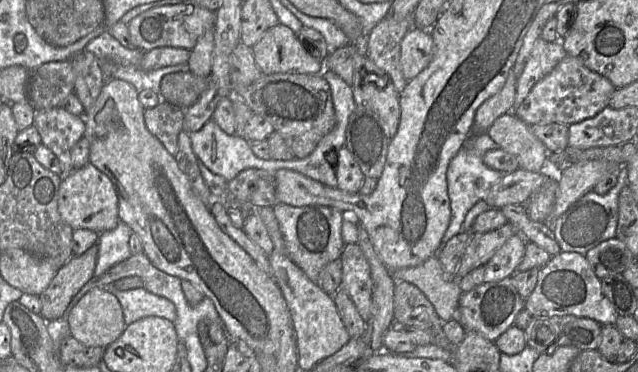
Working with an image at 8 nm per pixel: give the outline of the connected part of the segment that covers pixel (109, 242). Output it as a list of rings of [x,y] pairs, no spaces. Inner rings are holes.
[[[121,221],[114,229],[100,234],[94,278],[101,277],[110,268],[133,255],[129,247],[129,239],[132,234],[132,229]]]

